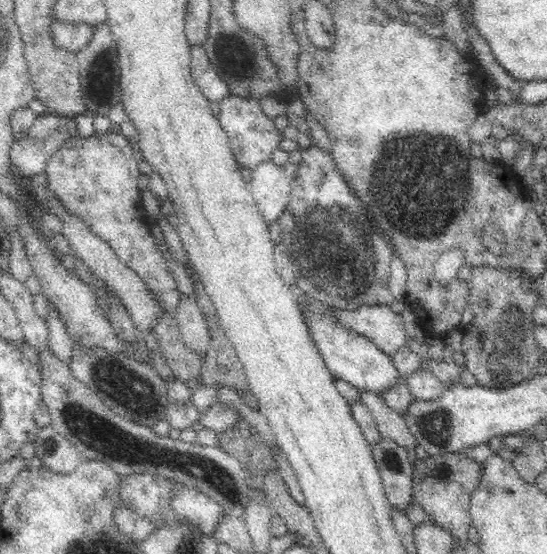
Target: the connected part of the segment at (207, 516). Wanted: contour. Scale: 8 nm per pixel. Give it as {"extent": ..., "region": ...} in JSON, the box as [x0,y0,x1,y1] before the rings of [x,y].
{"extent":[172,484,228,538],"region":[[[185,484],[178,491],[174,491],[172,508],[178,512],[178,516],[198,527],[198,533],[210,538],[216,538],[216,527],[222,523],[228,512],[210,496]]]}

